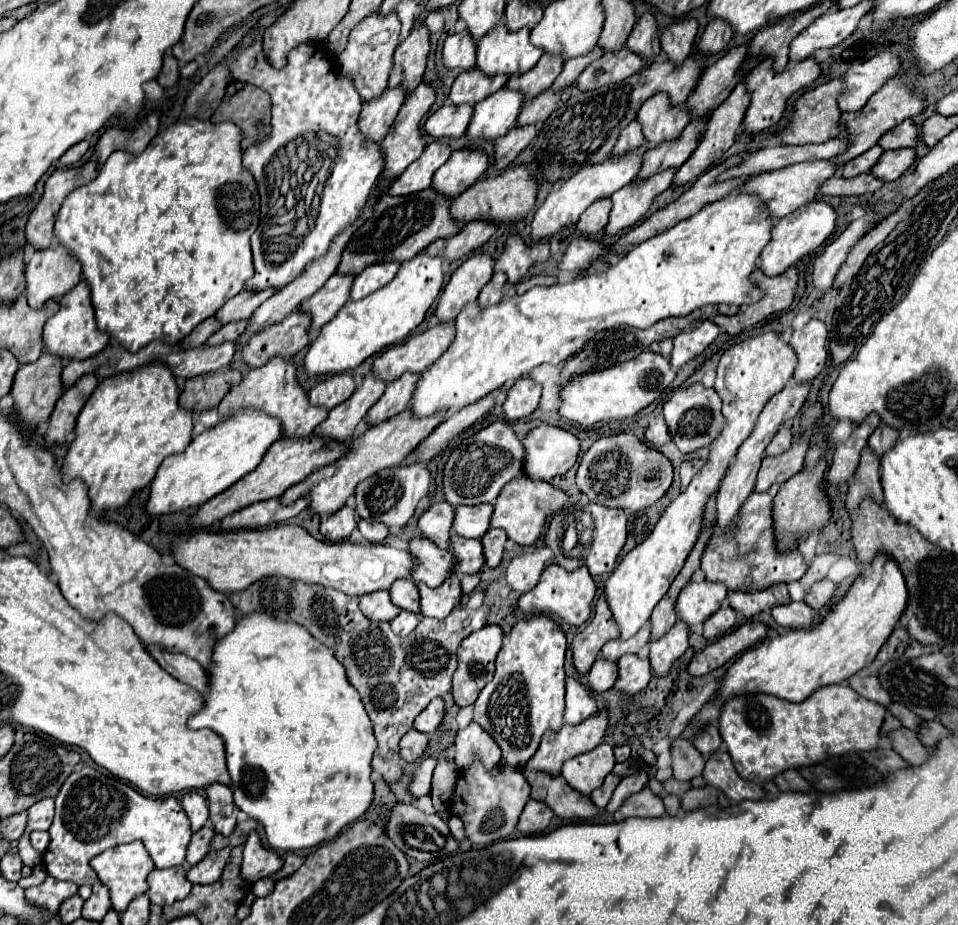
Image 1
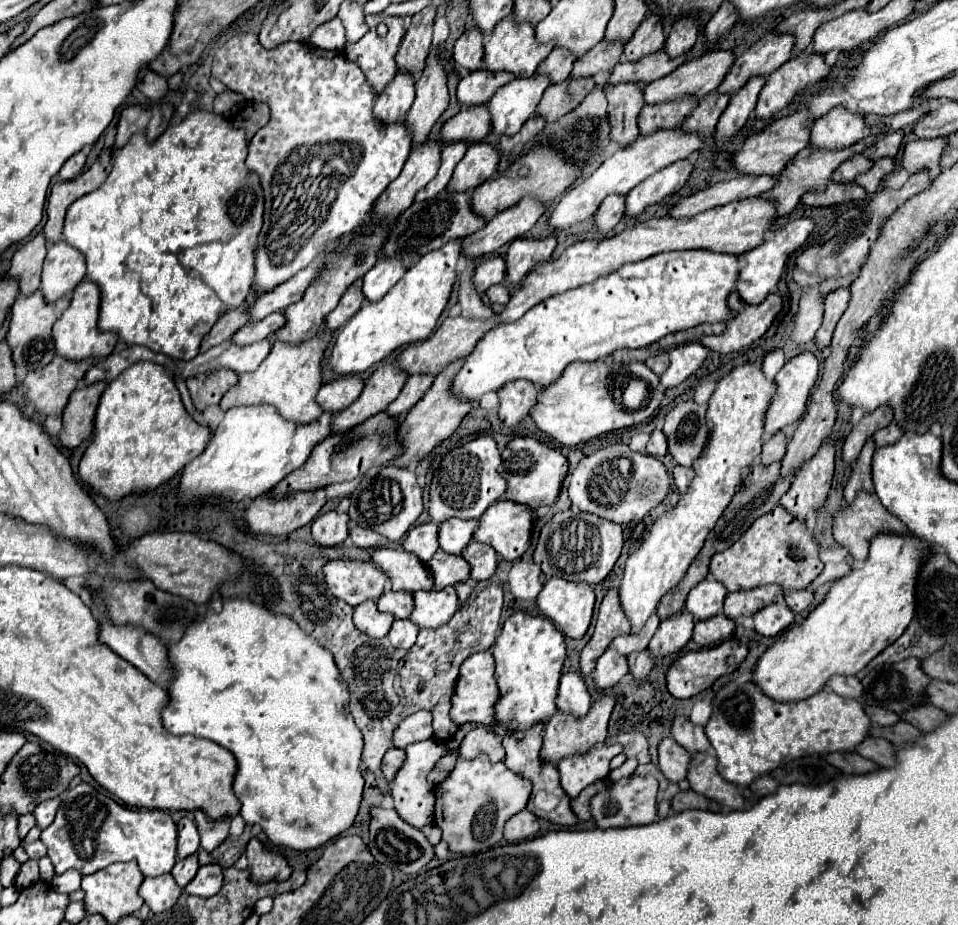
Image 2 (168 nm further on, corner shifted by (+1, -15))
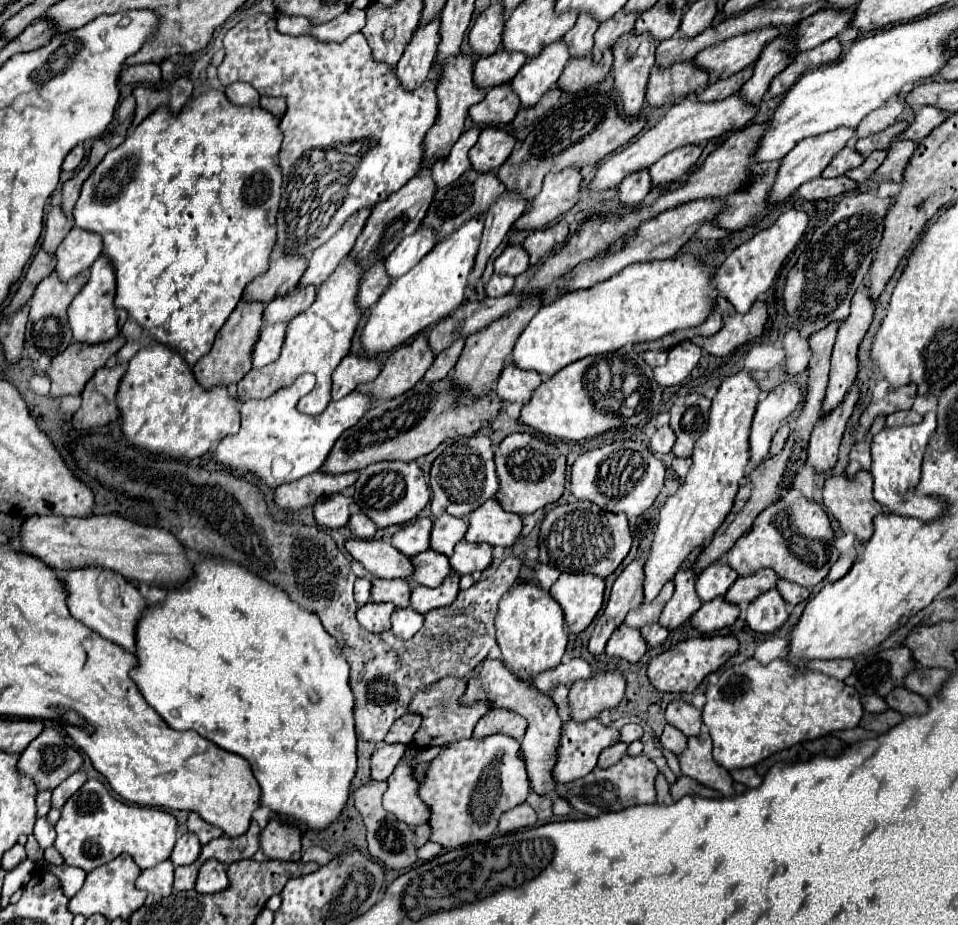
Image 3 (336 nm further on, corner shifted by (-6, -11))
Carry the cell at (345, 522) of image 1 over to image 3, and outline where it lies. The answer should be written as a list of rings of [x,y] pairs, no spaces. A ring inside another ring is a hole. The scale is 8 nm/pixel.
[[[333,494],[315,504],[315,520],[319,526],[327,530],[337,530],[347,526],[351,516],[351,502],[353,498],[347,498],[343,494]]]

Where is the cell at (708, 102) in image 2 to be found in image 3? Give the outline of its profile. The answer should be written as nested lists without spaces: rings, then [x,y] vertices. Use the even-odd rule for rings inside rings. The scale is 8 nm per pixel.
[[[749,66],[749,68],[733,74],[731,78],[715,80],[715,82],[709,84],[703,92],[697,94],[697,100],[699,100],[699,102],[717,102],[717,100],[725,100],[725,98],[737,94],[739,88],[741,88],[741,86],[747,82],[747,78],[751,76],[751,72],[753,72],[753,68]]]

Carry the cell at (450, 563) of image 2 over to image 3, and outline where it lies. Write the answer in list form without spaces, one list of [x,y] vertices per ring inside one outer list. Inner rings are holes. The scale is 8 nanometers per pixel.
[[[433,550],[413,556],[413,566],[415,566],[413,580],[417,584],[429,586],[429,588],[441,586],[441,580],[445,580],[445,576],[453,574],[453,568],[449,568],[449,558],[441,556],[439,552],[433,552]]]

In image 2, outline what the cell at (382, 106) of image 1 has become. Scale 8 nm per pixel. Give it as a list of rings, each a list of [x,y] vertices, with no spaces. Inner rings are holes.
[[[398,72],[392,82],[378,94],[374,116],[380,122],[396,122],[406,116],[414,102],[416,78],[410,72]]]

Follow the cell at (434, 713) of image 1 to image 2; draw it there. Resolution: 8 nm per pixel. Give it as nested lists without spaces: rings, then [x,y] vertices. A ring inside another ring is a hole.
[[[422,710],[422,712],[408,716],[394,728],[392,744],[396,748],[406,748],[406,744],[430,738],[430,732],[432,732],[432,716],[430,712]]]

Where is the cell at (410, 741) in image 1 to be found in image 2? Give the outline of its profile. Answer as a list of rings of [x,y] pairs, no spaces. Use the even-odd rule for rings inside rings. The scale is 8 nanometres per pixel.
[[[390,748],[386,754],[384,754],[384,758],[382,758],[382,774],[384,774],[384,778],[390,782],[392,778],[394,778],[394,772],[398,772],[398,764],[402,764],[402,760],[404,760],[404,750],[400,750],[400,748]]]

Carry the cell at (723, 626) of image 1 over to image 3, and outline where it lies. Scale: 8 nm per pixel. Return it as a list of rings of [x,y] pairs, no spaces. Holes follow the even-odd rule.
[[[723,598],[705,602],[695,616],[691,618],[691,626],[697,628],[701,634],[713,634],[717,630],[729,628],[739,618],[739,608],[735,604],[725,602]]]

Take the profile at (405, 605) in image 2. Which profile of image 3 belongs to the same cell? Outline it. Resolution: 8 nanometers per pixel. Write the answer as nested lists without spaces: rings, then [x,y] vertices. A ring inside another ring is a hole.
[[[373,578],[373,590],[371,598],[375,602],[393,602],[397,608],[409,606],[411,588],[407,580],[381,580]]]

